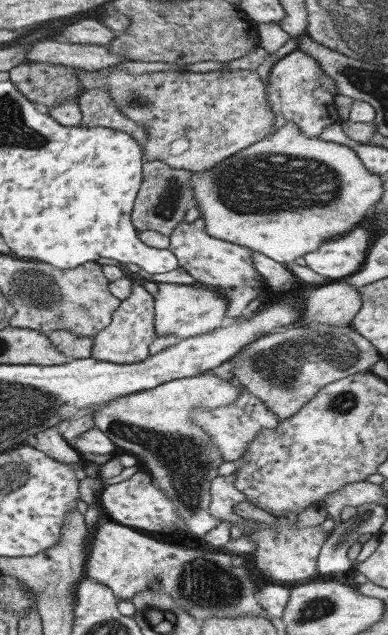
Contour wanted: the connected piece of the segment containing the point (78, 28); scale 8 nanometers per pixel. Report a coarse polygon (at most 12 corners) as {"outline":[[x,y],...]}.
{"outline":[[78,20],[58,33],[70,44],[107,45],[117,36],[94,20]]}

